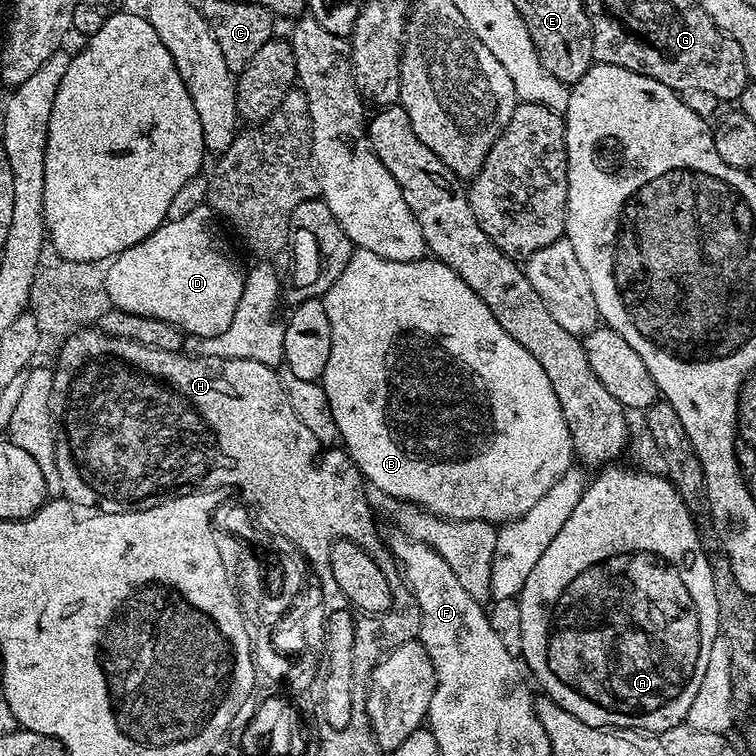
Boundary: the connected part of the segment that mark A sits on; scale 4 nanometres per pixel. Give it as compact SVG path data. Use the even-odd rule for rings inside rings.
M616 462L611 466L604 466L599 469L600 472L596 476L596 481L589 483L585 487L582 498L578 502L578 506L574 506L574 514L570 514L570 518L566 518L566 526L562 526L562 530L558 530L558 535L554 537L554 542L550 542L550 546L546 546L546 554L542 554L542 558L538 558L538 563L534 565L534 570L530 570L530 578L526 578L526 586L522 586L520 595L520 613L522 614L522 646L520 647L520 656L526 665L527 671L536 675L536 680L541 684L543 695L550 697L558 706L562 706L562 710L566 710L570 714L574 714L574 718L578 718L582 722L586 722L586 726L594 726L595 728L606 728L609 730L632 730L628 728L641 728L639 731L644 734L659 734L670 730L671 728L679 728L685 723L687 711L694 703L694 696L698 692L698 688L702 683L702 678L706 673L706 662L710 659L710 646L714 646L714 642L720 636L720 619L718 618L718 598L714 598L714 578L710 570L710 562L708 555L704 553L704 547L700 541L700 535L696 533L696 523L692 521L690 510L686 506L686 502L682 502L682 498L676 493L676 487L672 485L672 481L667 475L659 474L655 476L652 472L635 472L632 468L623 468L623 463Z

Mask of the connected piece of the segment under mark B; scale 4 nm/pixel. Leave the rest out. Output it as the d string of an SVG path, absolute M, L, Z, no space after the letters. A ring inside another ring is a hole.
M356 248L350 262L346 262L346 270L338 274L334 286L325 292L323 297L326 306L326 318L330 318L330 362L326 362L326 370L322 383L326 390L326 398L330 402L330 414L334 414L334 422L340 431L340 440L358 470L369 485L377 488L377 493L393 496L401 501L408 501L424 508L434 515L446 520L487 520L500 526L505 522L518 519L566 470L573 467L574 453L570 430L566 426L566 418L562 414L562 406L558 402L558 394L554 394L554 386L550 386L550 378L546 378L546 370L538 363L538 358L526 350L526 346L518 346L502 326L498 326L498 318L490 314L490 306L450 270L441 260L425 258L414 262L394 262L386 258L378 258L378 254L370 254L370 250Z

